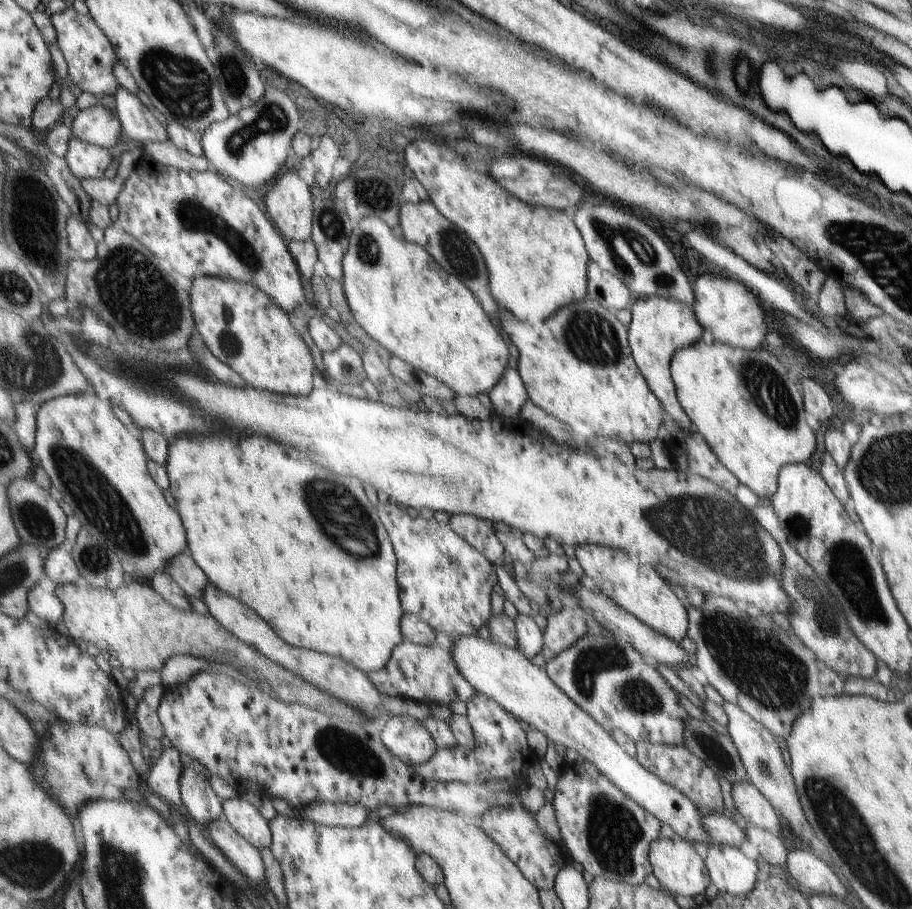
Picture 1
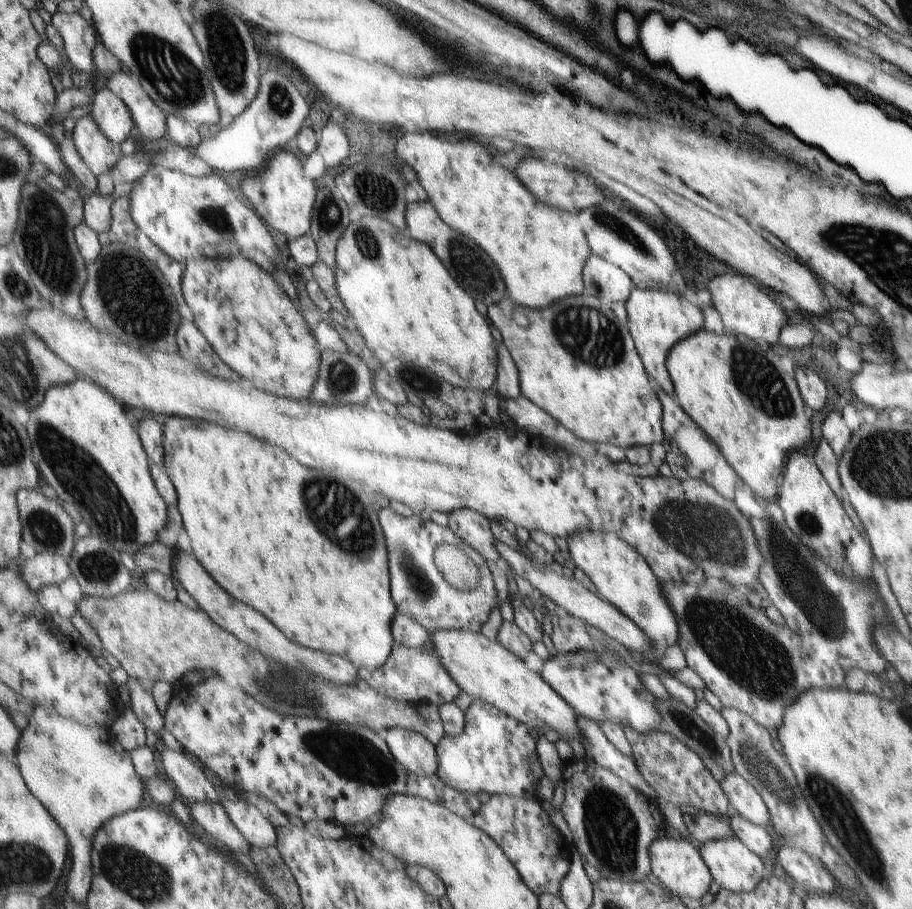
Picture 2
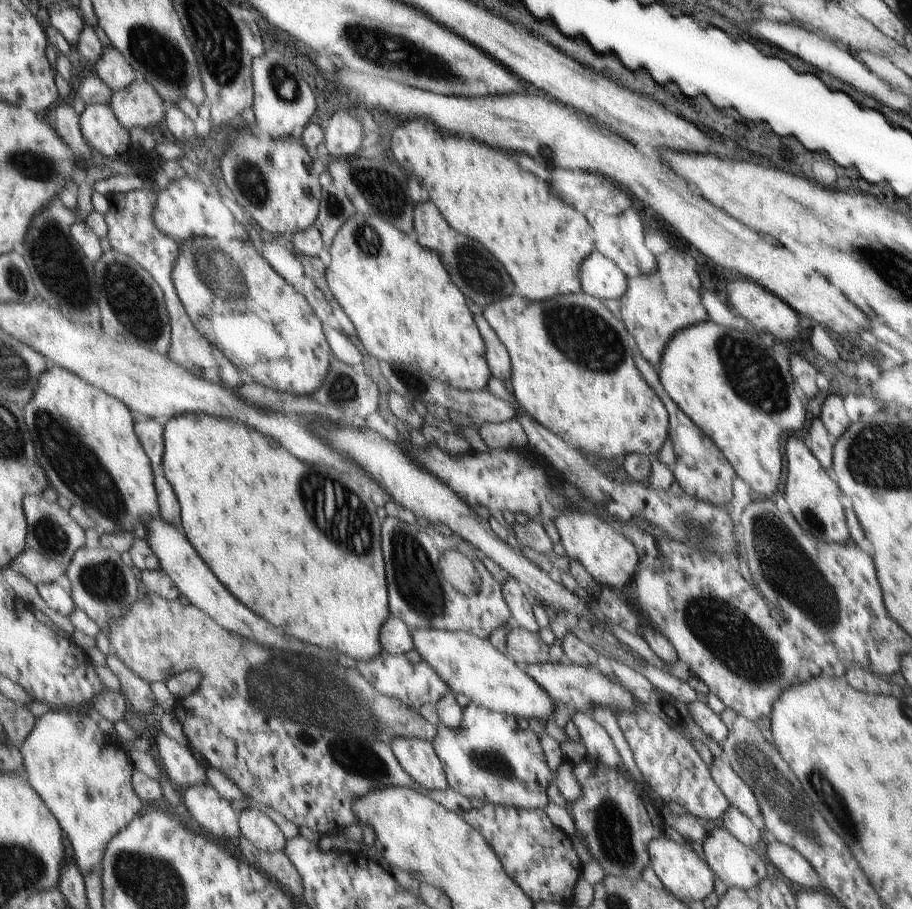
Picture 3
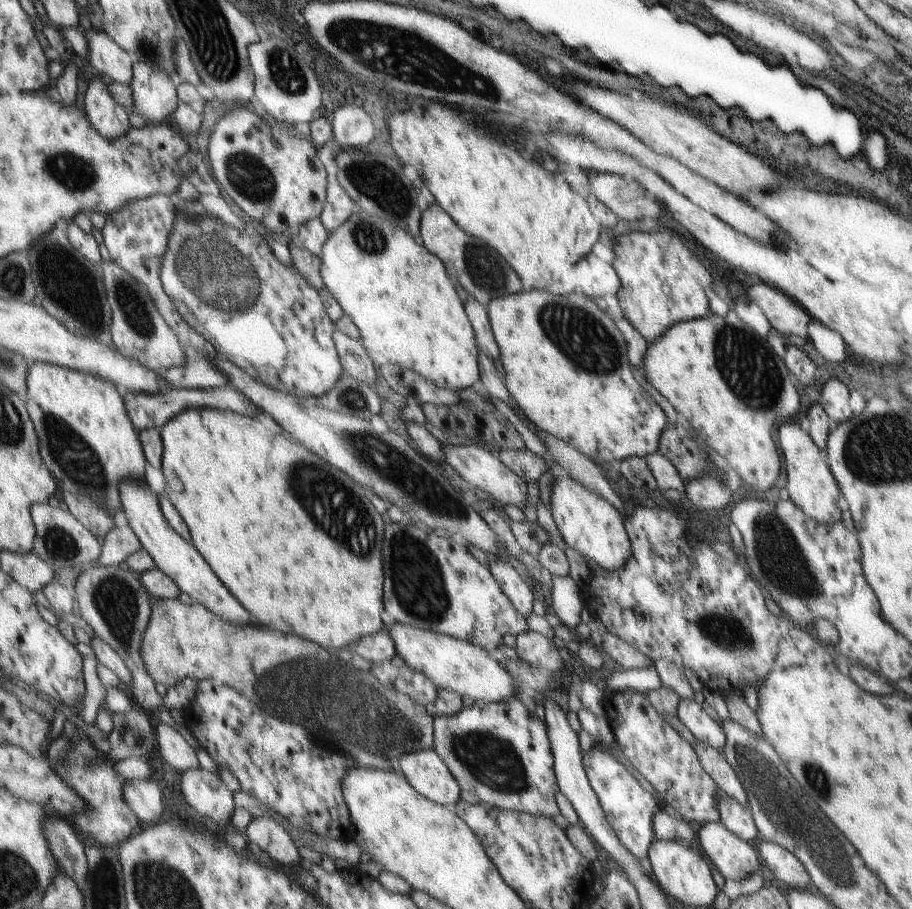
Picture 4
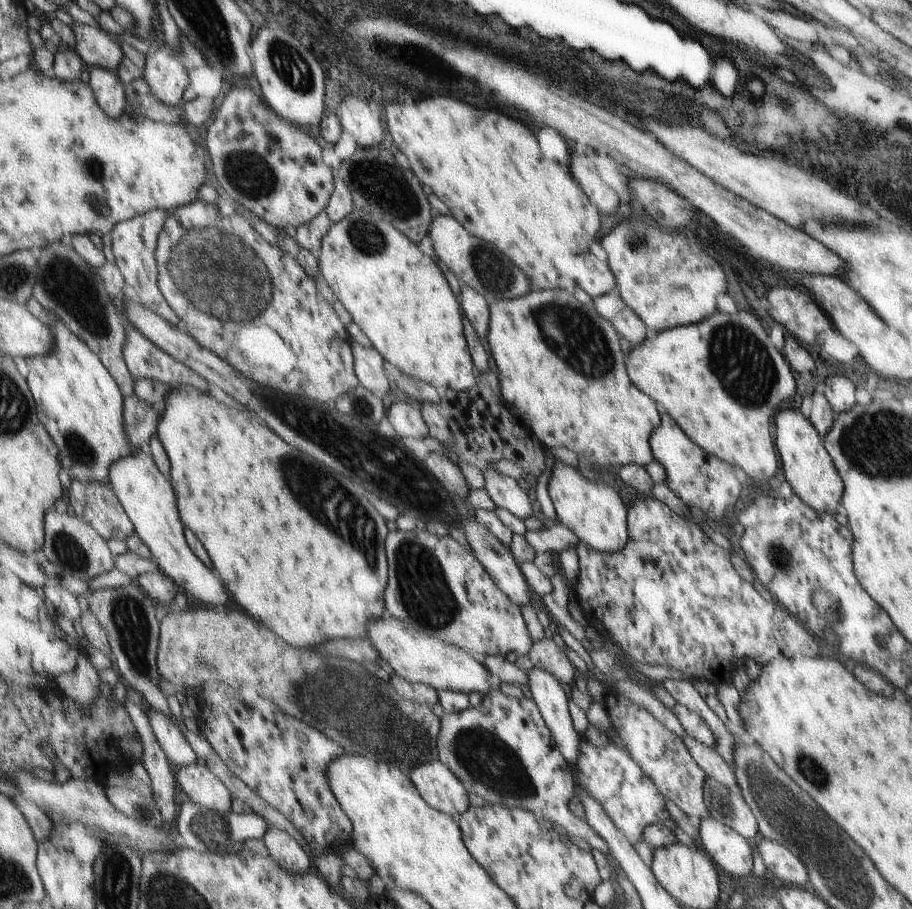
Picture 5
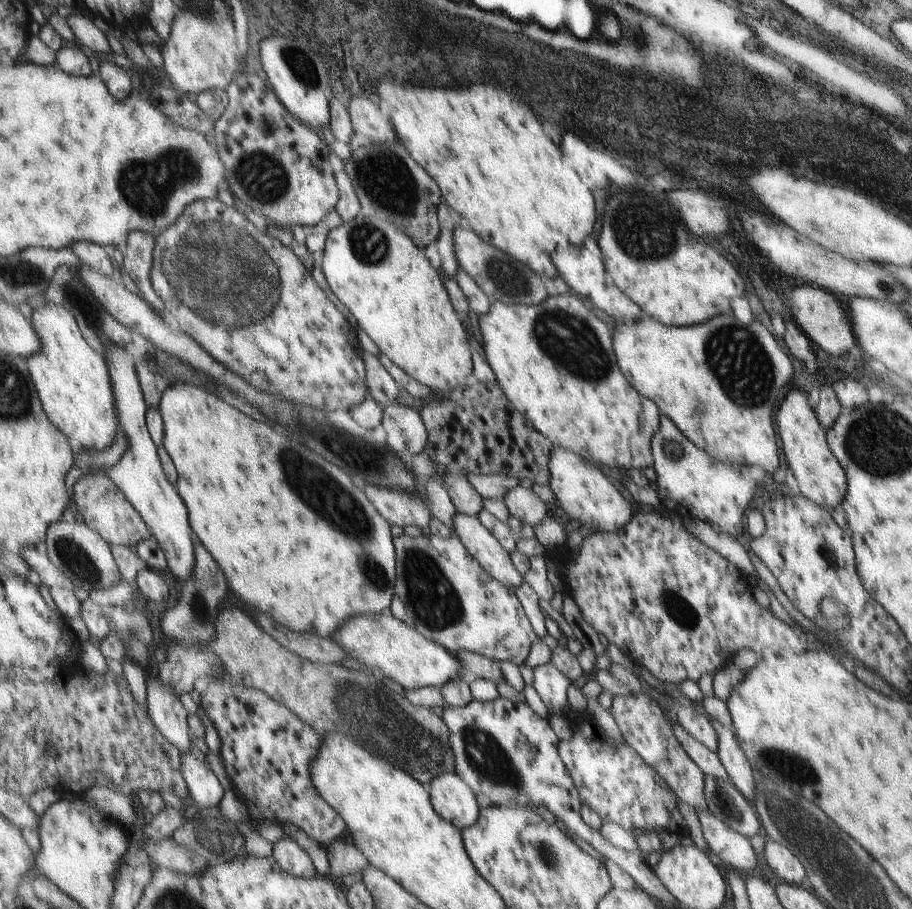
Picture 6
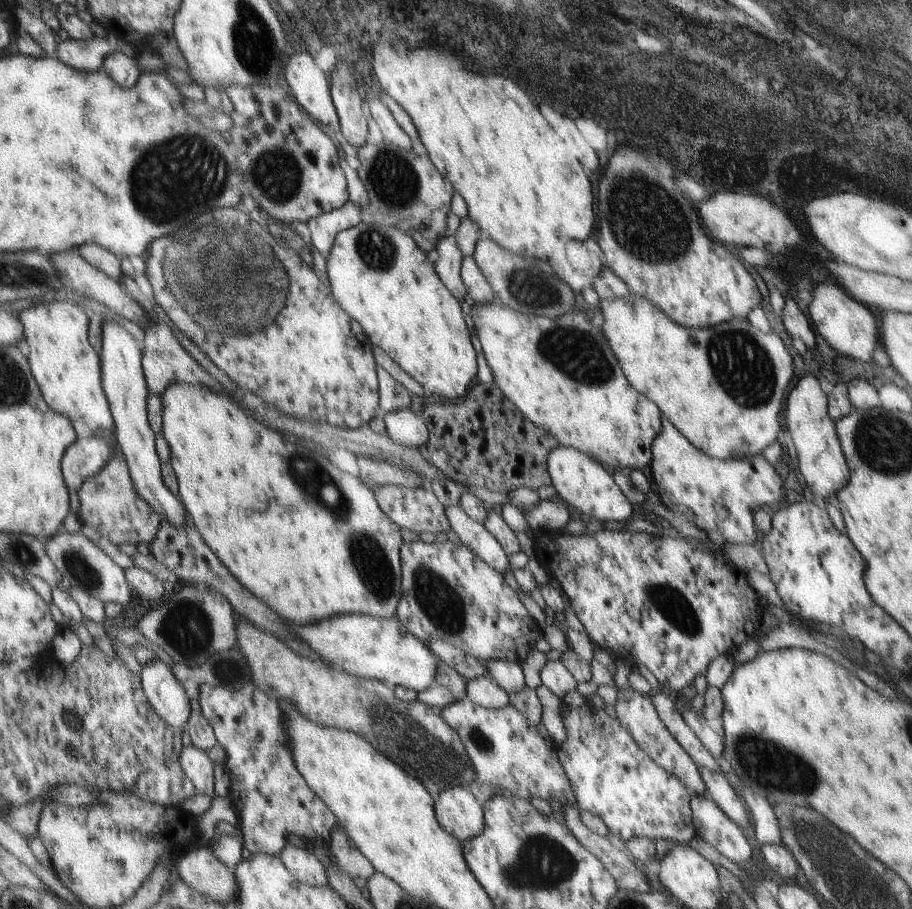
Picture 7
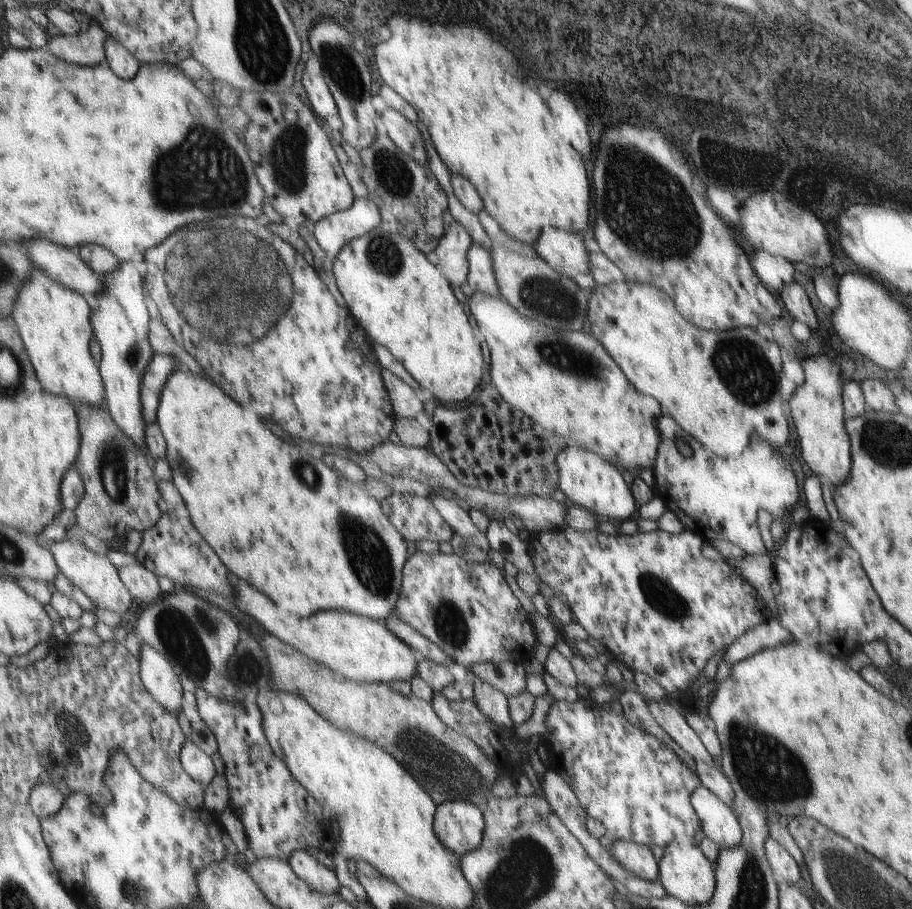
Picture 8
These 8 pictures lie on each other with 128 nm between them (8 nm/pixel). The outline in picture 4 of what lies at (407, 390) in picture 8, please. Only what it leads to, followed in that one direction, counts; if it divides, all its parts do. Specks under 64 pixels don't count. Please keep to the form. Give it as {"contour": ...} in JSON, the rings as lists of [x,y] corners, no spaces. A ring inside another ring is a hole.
{"contour":[[[341,330],[335,332],[335,342],[341,352],[341,364],[343,364],[345,372],[358,381],[373,387],[376,378],[374,365],[363,348],[362,342],[350,338]]]}

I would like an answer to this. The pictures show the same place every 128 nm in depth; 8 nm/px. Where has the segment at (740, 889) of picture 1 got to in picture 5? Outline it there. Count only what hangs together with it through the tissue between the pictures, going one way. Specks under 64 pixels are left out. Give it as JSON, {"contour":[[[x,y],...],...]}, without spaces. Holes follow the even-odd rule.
{"contour":[[[713,817],[695,822],[699,829],[701,849],[709,854],[717,868],[731,876],[747,876],[751,870],[751,850],[730,824]]]}

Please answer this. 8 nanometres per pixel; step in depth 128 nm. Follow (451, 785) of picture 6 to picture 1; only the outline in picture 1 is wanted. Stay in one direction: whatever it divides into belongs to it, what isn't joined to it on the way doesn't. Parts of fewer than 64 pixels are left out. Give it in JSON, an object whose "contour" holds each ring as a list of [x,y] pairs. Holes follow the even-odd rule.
{"contour":[[[390,715],[380,730],[380,742],[401,762],[421,764],[436,752],[436,743],[428,730],[411,716]]]}

